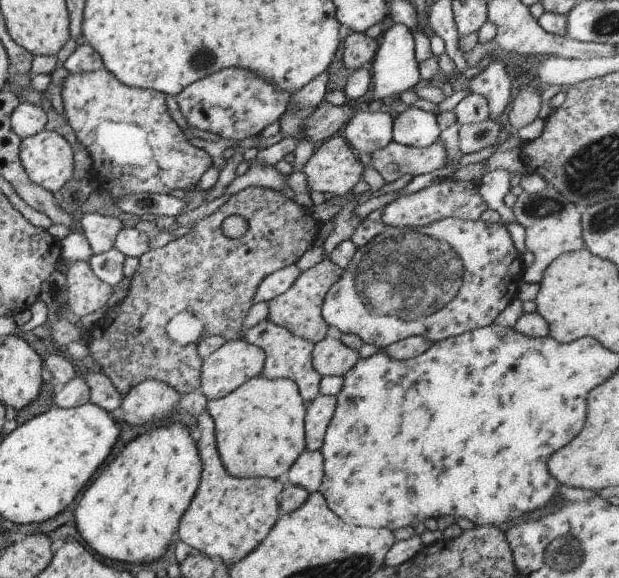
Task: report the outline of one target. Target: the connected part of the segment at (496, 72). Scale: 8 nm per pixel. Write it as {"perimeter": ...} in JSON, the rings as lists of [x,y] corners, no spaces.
{"perimeter":[[[497,55],[490,62],[484,62],[482,70],[471,78],[470,91],[482,95],[488,103],[488,119],[495,119],[505,113],[514,94],[515,83],[507,74],[505,63]]]}

